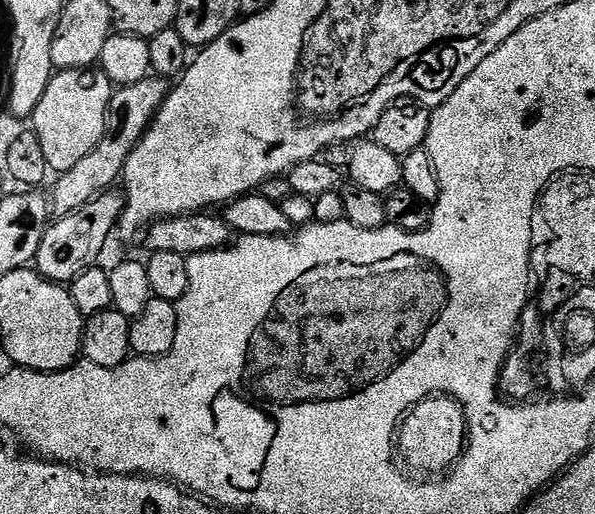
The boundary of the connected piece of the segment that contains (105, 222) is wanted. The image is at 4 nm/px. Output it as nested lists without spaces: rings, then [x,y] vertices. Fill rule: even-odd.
[[[110,189],[95,197],[83,209],[54,218],[45,230],[39,253],[35,260],[36,270],[53,283],[68,285],[74,283],[87,269],[98,266],[101,254],[109,243],[113,231],[118,230],[121,215],[125,212],[125,196],[120,190]]]

